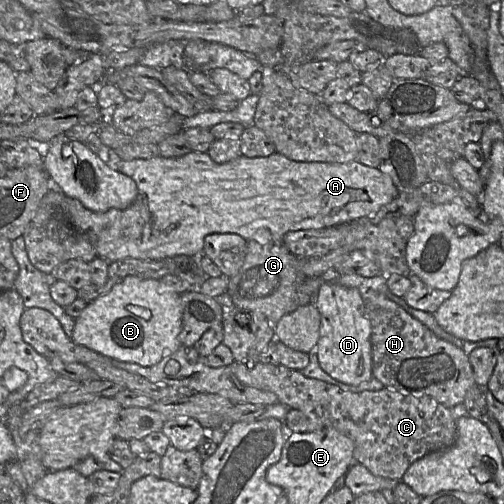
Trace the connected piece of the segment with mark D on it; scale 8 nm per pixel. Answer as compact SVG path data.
M323 282L314 305L321 317L316 345L320 367L332 378L345 384L358 385L370 380L373 377L371 323L359 290L336 282Z

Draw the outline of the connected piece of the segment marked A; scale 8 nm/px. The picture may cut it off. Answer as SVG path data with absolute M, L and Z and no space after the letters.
M191 151L172 158L158 155L150 159L123 161L120 172L132 178L138 188L136 200L127 209L97 213L67 196L61 209L66 220L94 242L97 256L108 262L126 258L162 260L178 255L201 255L205 237L213 233L238 234L249 241L254 239L259 229L267 229L271 242L284 245L283 237L289 231L319 229L355 221L377 212L400 194L391 177L379 168L355 160L347 163L295 161L279 152L267 157L241 155L223 164L214 162L208 152Z

